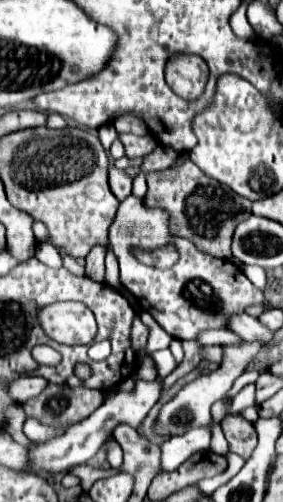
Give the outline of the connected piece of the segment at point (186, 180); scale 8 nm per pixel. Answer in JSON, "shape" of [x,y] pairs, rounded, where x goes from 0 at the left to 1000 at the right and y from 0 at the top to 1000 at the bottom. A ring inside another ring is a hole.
{"shape":[[[650,303],[643,311],[650,323],[636,331],[572,343],[537,343],[516,351],[523,386],[509,394],[509,410],[594,422],[594,450],[608,450],[608,466],[664,474],[721,506],[806,518],[820,514],[820,458],[834,458],[834,450],[890,426],[890,402],[700,339],[693,327],[664,315],[664,303]]]}

